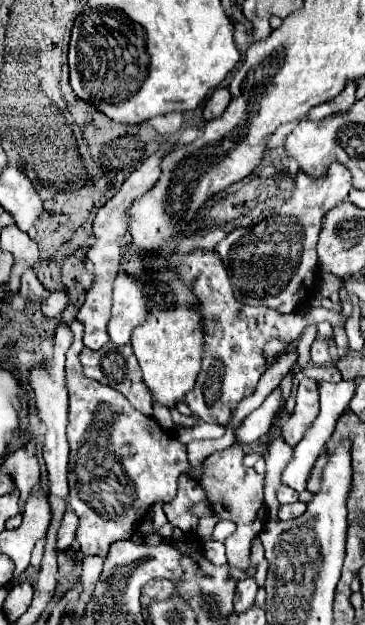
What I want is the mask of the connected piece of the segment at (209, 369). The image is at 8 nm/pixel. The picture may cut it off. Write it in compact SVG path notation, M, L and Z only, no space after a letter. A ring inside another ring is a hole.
M195 250L191 254L183 254L177 264L177 272L181 274L183 282L193 290L193 294L197 294L197 298L201 300L205 354L197 384L185 396L185 402L191 412L205 422L227 426L237 404L245 396L251 396L255 392L257 382L265 372L267 358L263 356L263 346L269 338L283 338L283 342L293 343L300 338L306 322L312 320L316 320L316 323L328 321L333 329L345 326L346 318L343 312L336 313L323 307L313 307L305 314L299 311L281 314L267 306L249 306L237 302L225 266L213 250Z

